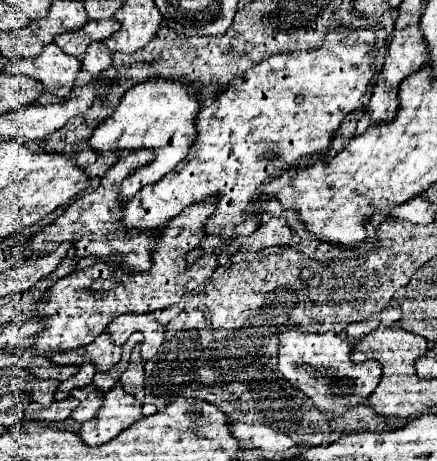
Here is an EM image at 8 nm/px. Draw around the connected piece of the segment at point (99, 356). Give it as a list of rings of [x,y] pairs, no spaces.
[[[104,332],[100,334],[92,344],[76,348],[76,350],[58,350],[52,352],[50,358],[54,364],[84,364],[84,362],[94,362],[98,372],[106,372],[114,368],[120,362],[122,348],[112,342],[112,338]]]

